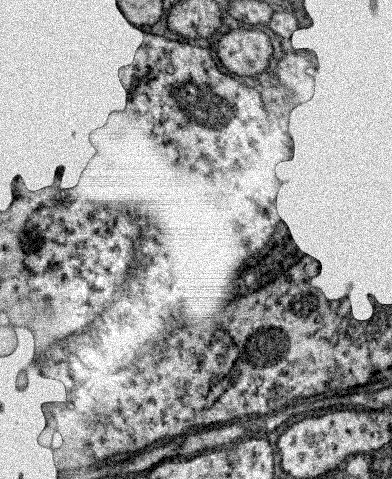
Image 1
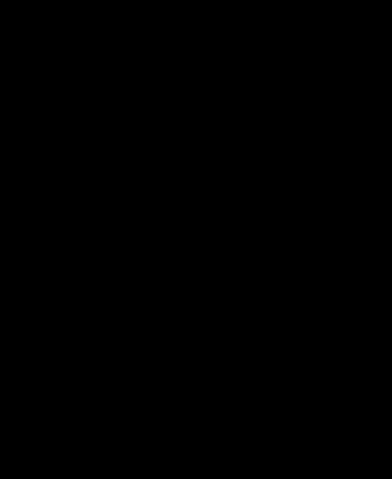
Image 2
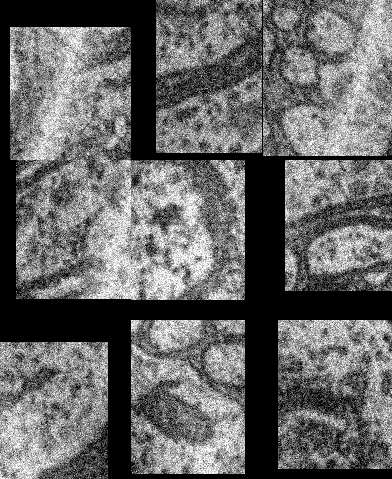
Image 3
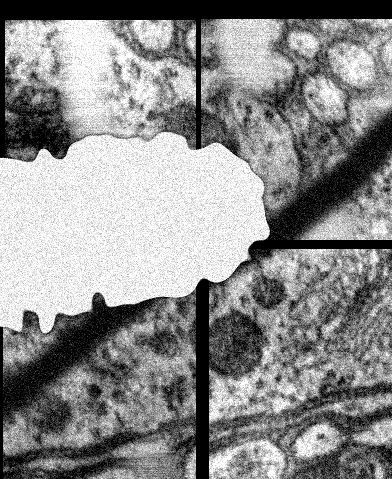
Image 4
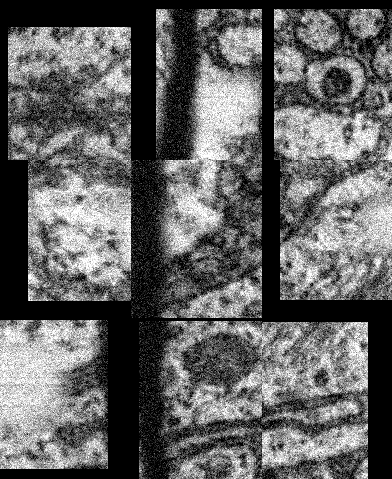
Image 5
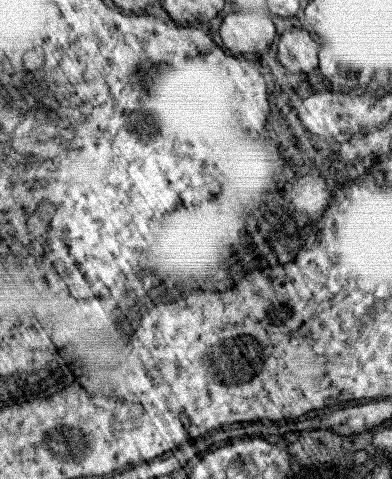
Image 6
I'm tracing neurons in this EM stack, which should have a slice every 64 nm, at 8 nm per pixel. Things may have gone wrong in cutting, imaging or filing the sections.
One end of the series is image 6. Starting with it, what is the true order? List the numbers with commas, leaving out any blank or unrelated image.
6, 4, 5, 3, 1

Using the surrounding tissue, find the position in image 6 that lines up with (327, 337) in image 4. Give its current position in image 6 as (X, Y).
(332, 350)

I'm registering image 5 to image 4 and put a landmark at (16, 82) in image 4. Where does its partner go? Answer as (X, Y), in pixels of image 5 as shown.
(36, 70)

